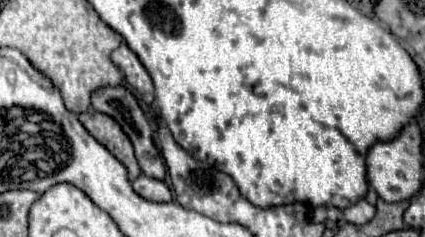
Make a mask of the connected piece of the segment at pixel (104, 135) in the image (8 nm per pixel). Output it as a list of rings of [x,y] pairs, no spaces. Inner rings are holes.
[[[92,109],[88,113],[78,115],[78,119],[86,127],[86,131],[98,143],[102,143],[128,169],[128,179],[134,181],[140,175],[140,167],[134,159],[134,147],[132,147],[130,139],[126,139],[126,135],[118,127],[118,123],[114,123],[114,119],[110,119],[108,115],[102,115]]]

